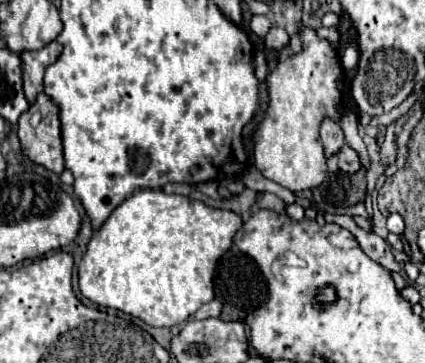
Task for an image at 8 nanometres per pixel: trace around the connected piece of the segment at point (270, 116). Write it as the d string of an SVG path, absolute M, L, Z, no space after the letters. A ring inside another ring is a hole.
M300 25L302 51L280 61L268 75L268 111L254 135L254 165L266 177L290 191L314 189L326 179L326 157L320 143L320 123L326 115L340 115L338 103L344 89L344 69L338 47Z

